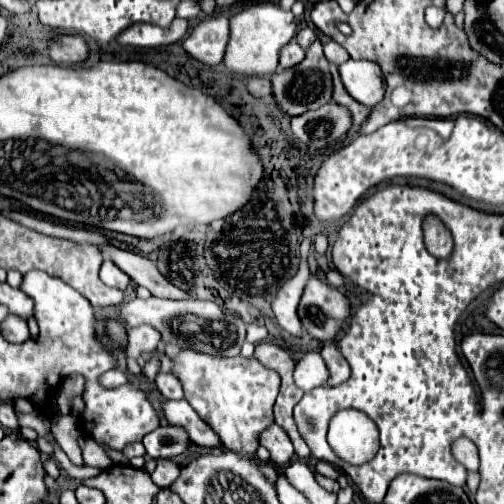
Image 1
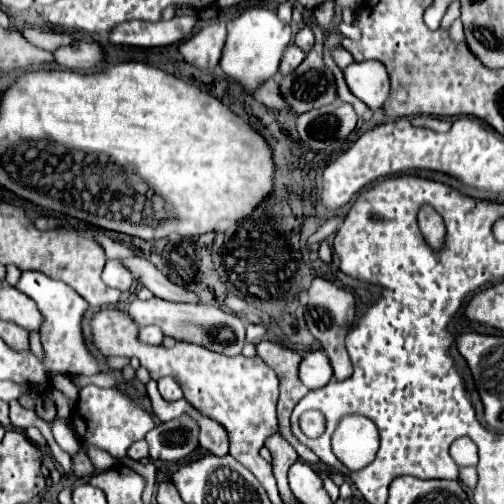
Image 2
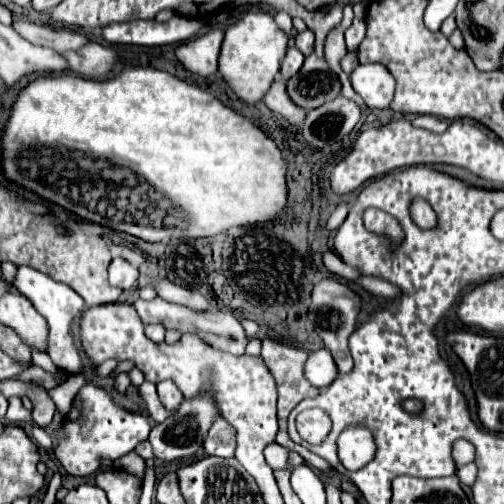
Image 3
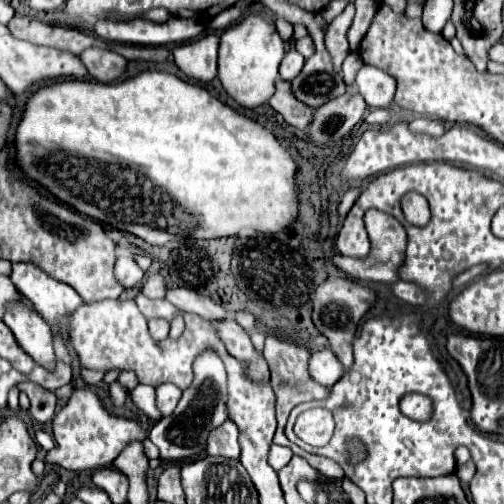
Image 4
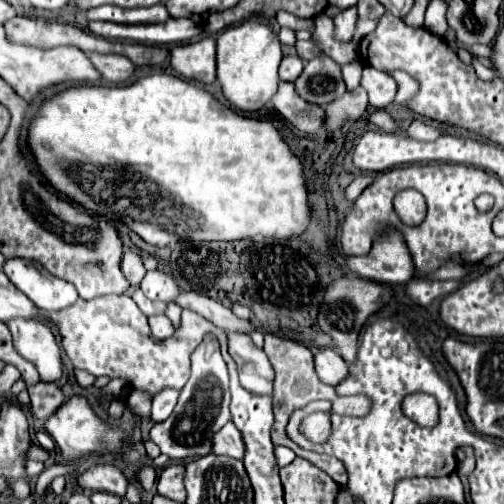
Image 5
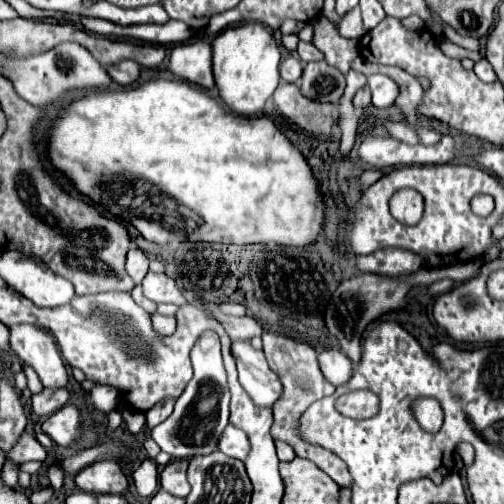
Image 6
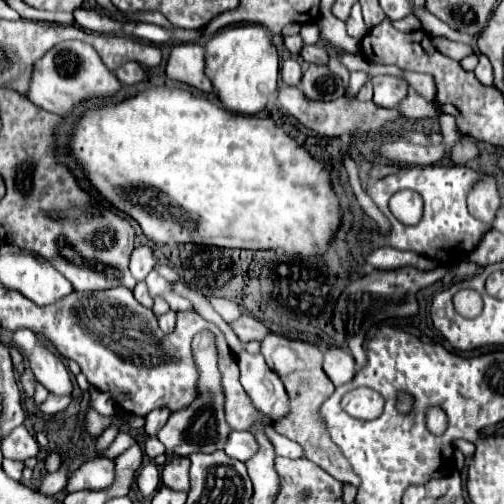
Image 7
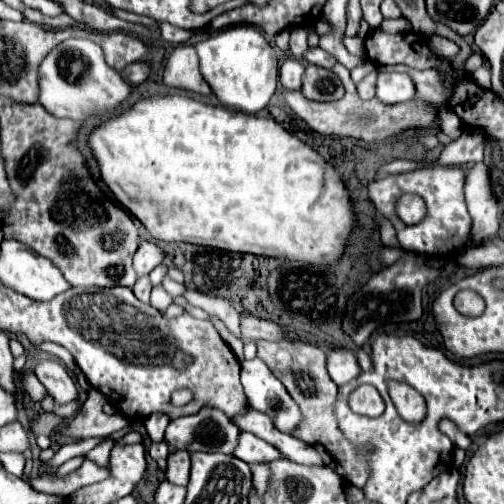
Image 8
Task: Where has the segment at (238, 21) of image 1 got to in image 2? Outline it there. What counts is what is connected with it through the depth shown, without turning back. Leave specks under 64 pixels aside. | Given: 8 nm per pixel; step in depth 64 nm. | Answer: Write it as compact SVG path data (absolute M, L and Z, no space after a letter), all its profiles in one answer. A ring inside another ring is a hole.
M264 6L248 8L242 16L230 20L226 30L228 36L220 58L220 68L226 72L226 76L236 80L244 92L252 94L264 80L272 78L278 72L278 64L292 38L292 30L290 26L278 20L274 10Z

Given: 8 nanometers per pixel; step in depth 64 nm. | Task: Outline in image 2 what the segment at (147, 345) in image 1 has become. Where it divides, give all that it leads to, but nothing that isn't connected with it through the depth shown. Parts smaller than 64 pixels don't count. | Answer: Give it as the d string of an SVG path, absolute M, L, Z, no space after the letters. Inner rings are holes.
M144 326L144 328L140 328L140 340L142 340L142 342L162 344L162 338L164 338L164 334L162 334L160 328L156 328L156 326Z

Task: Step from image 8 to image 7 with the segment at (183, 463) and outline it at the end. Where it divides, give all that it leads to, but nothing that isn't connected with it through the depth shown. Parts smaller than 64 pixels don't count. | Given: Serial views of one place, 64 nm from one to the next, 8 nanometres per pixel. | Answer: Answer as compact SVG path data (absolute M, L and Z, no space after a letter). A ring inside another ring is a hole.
M186 456L168 458L168 462L164 464L164 470L162 470L162 484L172 490L188 492L190 490L188 468L190 468L190 460Z

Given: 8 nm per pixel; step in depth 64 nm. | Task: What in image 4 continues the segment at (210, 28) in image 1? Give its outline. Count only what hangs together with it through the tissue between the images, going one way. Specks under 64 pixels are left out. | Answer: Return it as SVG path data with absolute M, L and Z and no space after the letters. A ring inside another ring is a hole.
M208 34L196 42L174 48L174 64L190 78L198 82L210 82L216 78L218 36Z

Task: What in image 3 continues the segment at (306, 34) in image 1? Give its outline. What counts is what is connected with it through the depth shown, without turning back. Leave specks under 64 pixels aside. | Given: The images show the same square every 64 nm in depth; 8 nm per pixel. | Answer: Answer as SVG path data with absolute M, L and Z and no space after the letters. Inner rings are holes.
M310 30L302 32L296 36L296 48L304 54L304 56L310 56L312 50L314 50L314 34Z

